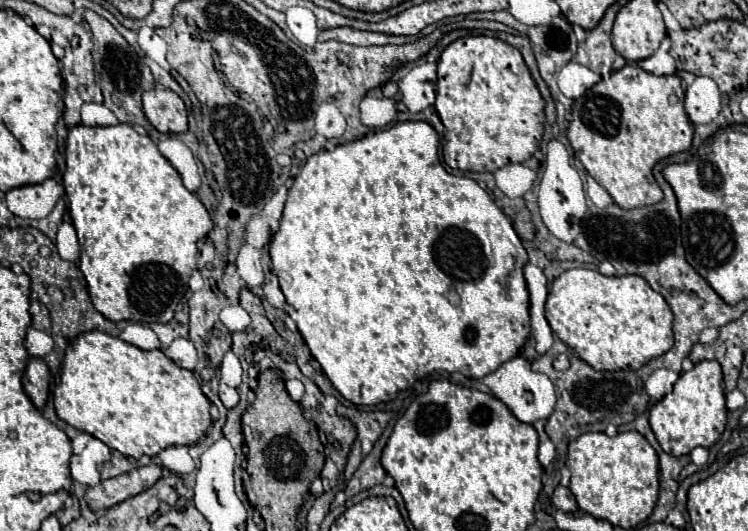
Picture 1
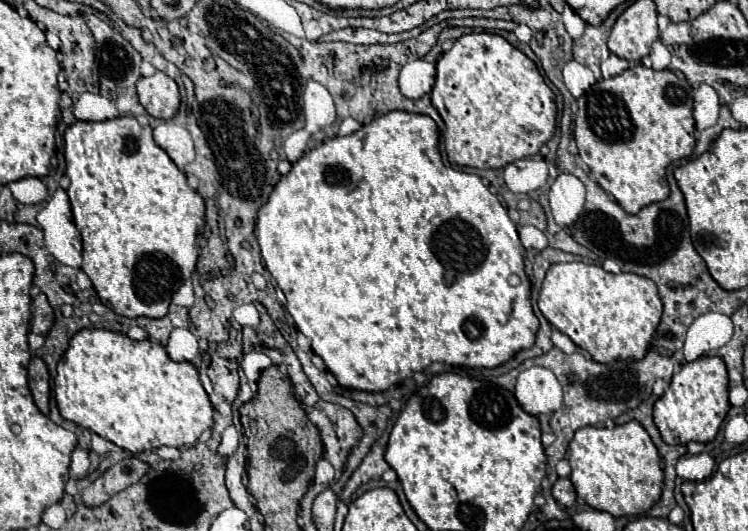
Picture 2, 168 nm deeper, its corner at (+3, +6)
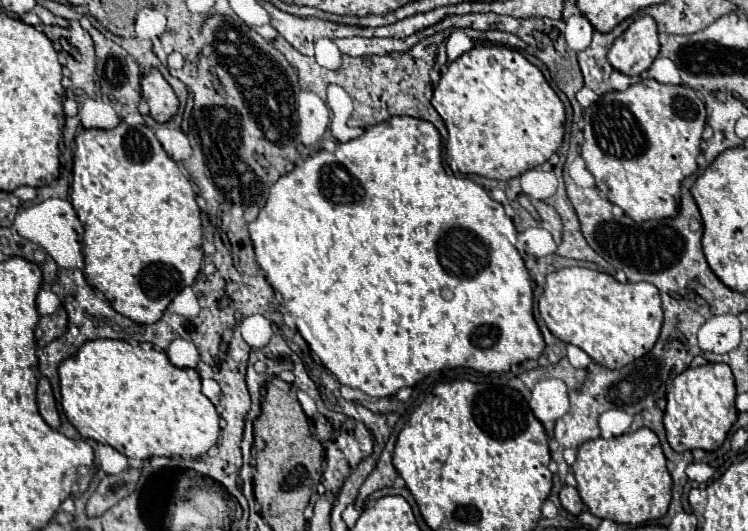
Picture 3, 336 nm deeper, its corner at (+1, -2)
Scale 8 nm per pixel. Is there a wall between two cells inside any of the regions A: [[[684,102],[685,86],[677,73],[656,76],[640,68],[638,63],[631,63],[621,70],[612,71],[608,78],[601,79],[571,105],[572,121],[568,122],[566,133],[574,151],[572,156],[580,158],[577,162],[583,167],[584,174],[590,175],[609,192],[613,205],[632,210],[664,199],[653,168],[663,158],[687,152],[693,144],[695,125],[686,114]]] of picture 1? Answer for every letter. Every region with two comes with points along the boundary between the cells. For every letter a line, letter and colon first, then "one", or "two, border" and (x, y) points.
A: one

